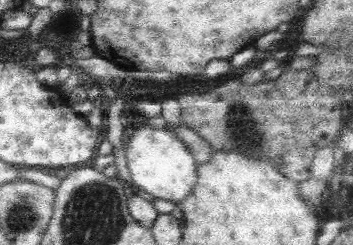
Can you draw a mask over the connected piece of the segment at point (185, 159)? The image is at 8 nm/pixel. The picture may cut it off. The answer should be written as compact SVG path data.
M149 124L141 125L124 139L122 148L131 186L147 195L177 204L196 182L197 165L185 144L173 132L155 129Z

